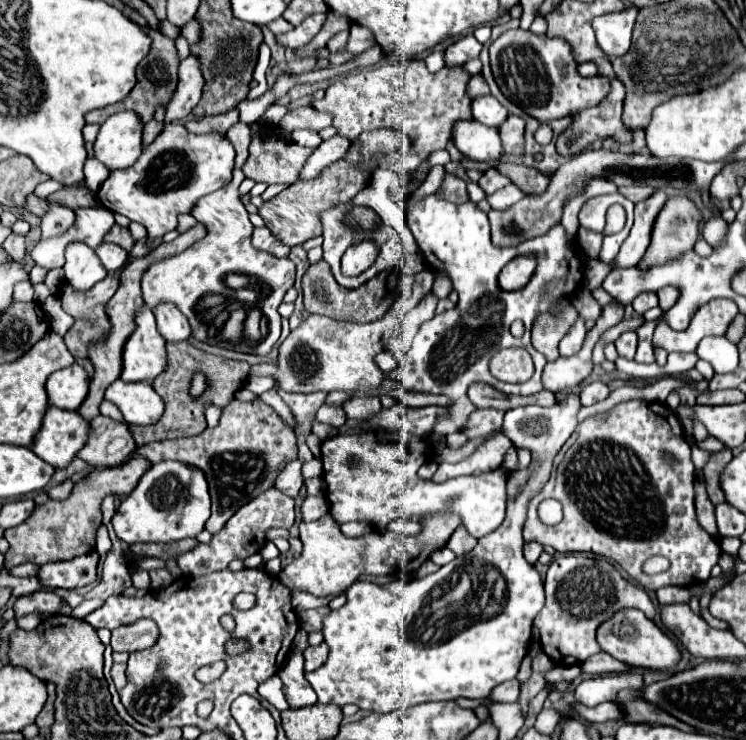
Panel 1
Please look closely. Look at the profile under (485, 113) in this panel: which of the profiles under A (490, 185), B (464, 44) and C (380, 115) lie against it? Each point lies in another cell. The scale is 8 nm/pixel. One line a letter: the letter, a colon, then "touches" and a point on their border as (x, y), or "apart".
A: apart
B: apart
C: touches (469, 108)

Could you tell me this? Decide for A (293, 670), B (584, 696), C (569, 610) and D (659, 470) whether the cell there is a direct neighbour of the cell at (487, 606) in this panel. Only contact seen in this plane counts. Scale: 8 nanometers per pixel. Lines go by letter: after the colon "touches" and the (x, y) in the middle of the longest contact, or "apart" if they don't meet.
A: touches (311, 686)
B: apart
C: touches (543, 605)
D: touches (528, 507)

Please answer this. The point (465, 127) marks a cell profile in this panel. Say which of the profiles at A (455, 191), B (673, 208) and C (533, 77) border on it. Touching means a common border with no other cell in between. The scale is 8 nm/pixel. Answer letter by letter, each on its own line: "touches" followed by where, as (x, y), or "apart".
A: apart
B: apart
C: apart

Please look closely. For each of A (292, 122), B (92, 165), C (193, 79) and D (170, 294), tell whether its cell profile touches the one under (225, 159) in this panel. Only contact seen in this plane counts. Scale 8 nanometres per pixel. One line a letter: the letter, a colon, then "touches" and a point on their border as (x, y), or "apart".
A: apart
B: touches (103, 181)
C: touches (173, 121)
D: touches (213, 191)

